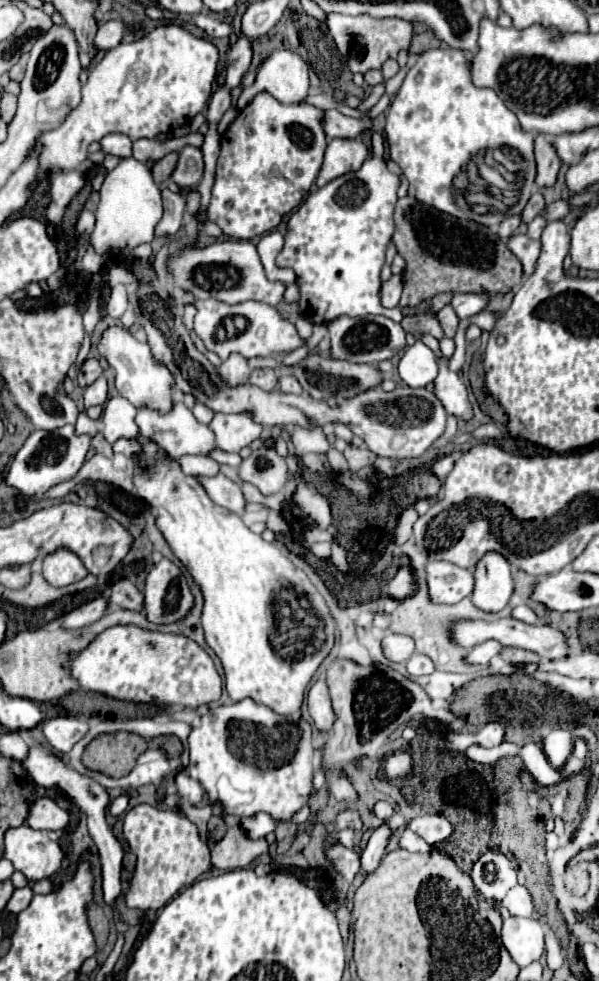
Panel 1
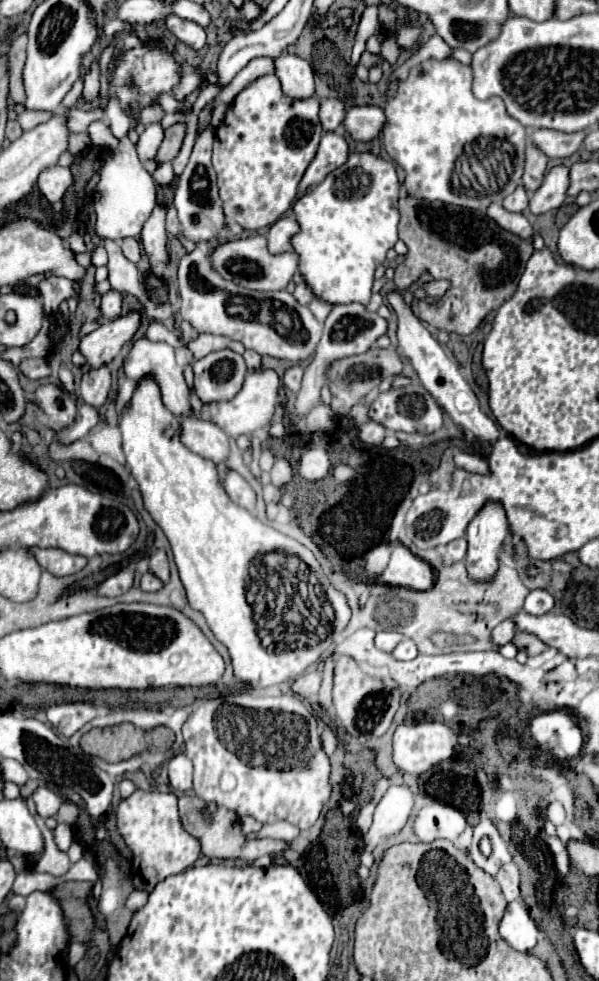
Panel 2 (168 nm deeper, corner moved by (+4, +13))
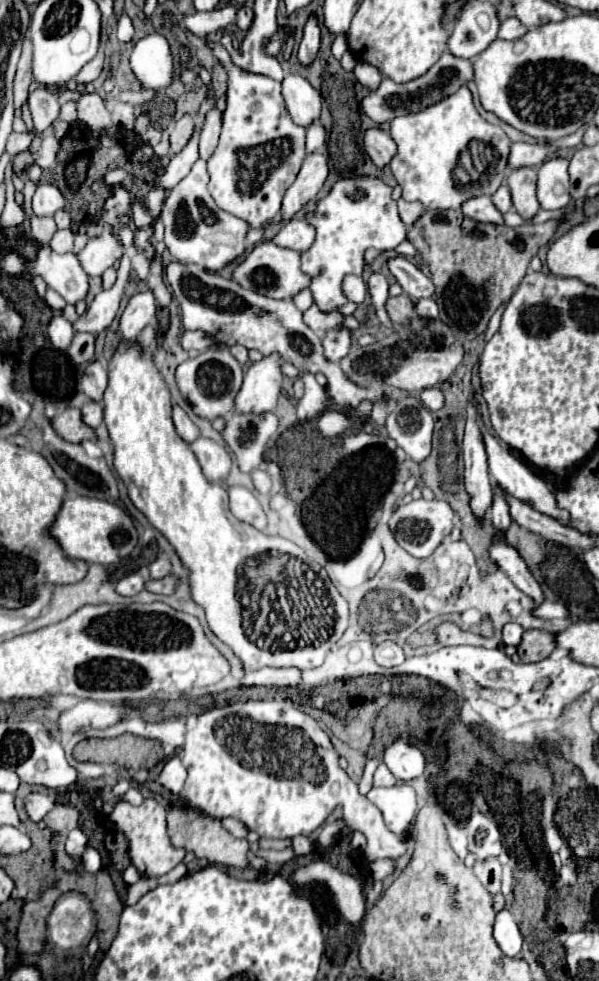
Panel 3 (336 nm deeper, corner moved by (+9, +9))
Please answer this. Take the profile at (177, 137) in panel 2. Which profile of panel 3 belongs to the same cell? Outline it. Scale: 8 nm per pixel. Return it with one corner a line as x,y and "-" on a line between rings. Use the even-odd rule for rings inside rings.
185,114
181,120
177,120
177,124
171,132
171,138
169,138
171,152
173,154
181,152
185,148
185,144
189,142
189,138
193,136
193,132
195,132
195,120
193,120
191,114

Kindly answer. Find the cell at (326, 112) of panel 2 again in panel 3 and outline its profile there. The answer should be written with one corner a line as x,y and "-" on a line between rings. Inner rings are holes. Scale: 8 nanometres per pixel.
311,124
307,128
307,154
313,154
325,146
325,128
321,124

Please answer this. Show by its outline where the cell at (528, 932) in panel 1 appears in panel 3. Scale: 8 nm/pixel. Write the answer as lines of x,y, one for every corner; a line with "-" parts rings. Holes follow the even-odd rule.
505,908
497,914
493,926
493,938
505,956
517,956
523,946
523,936
513,914

